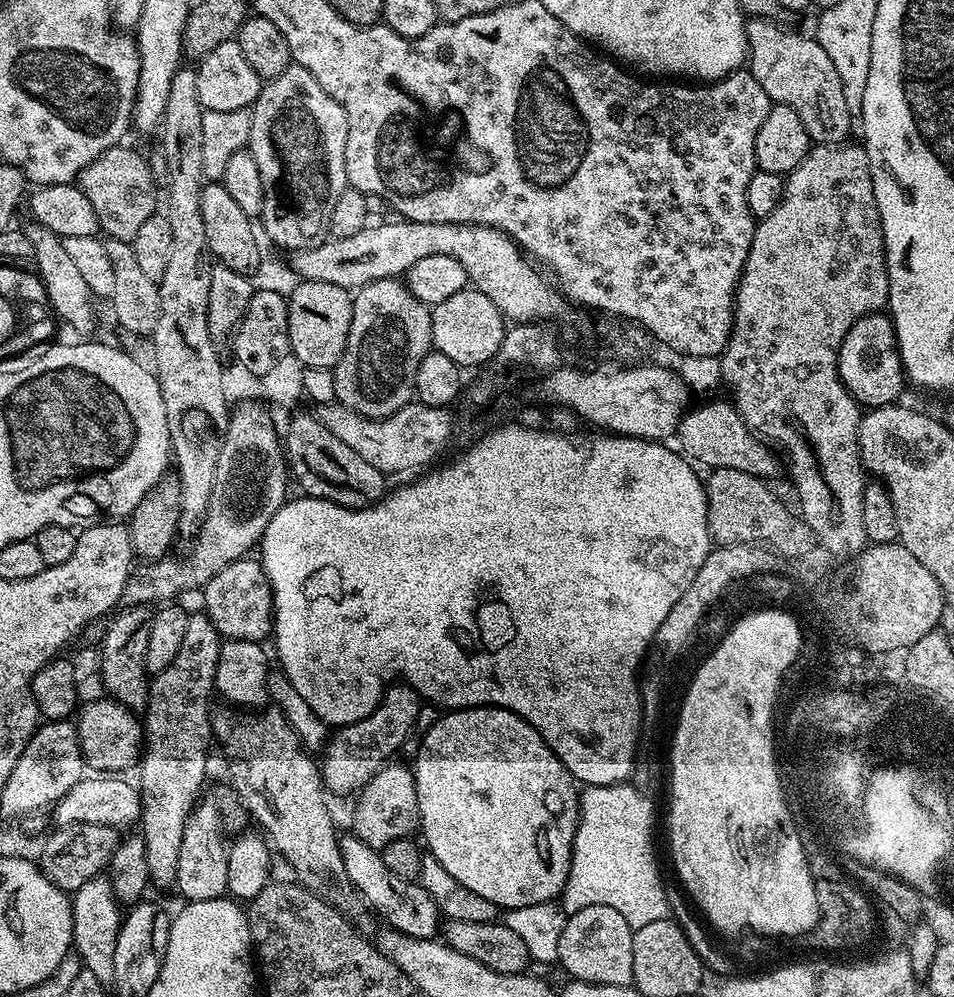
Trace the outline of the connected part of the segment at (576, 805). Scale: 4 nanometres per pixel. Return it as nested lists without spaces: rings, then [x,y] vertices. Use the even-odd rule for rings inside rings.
[[[461,708],[448,710],[430,726],[424,737],[420,740],[420,747],[414,752],[416,764],[416,789],[418,790],[418,825],[419,835],[424,835],[423,843],[428,843],[427,851],[441,863],[451,877],[474,891],[481,898],[494,902],[500,910],[521,908],[522,906],[534,906],[535,904],[547,904],[555,901],[563,893],[564,883],[570,870],[572,861],[572,843],[576,837],[576,825],[580,819],[580,797],[578,795],[577,781],[566,770],[566,766],[546,746],[546,742],[518,714],[514,714],[505,708]]]

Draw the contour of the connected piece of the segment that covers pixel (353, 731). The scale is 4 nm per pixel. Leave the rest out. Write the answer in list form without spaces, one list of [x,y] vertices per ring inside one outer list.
[[[396,682],[385,691],[384,699],[381,700],[379,706],[369,716],[353,724],[348,724],[345,728],[336,728],[327,741],[324,761],[320,760],[318,764],[320,779],[325,789],[329,793],[352,791],[352,793],[355,793],[357,790],[363,788],[378,769],[383,768],[385,764],[395,757],[392,755],[396,751],[401,751],[405,747],[407,736],[411,734],[412,727],[415,726],[415,720],[418,718],[421,705],[420,695],[410,685]]]

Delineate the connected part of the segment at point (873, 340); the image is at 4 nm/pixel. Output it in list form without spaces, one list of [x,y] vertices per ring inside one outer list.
[[[883,311],[871,312],[850,326],[846,338],[842,338],[838,370],[848,393],[865,409],[885,408],[901,399],[900,391],[906,388],[906,377],[891,316]]]

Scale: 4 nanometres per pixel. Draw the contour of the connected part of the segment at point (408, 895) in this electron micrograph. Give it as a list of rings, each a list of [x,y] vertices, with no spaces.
[[[351,834],[341,835],[340,857],[344,867],[343,879],[349,880],[360,891],[360,896],[385,920],[387,927],[393,932],[401,932],[415,940],[431,940],[441,931],[442,915],[434,899],[419,882],[398,878],[382,862],[377,849],[366,846],[360,838]]]

